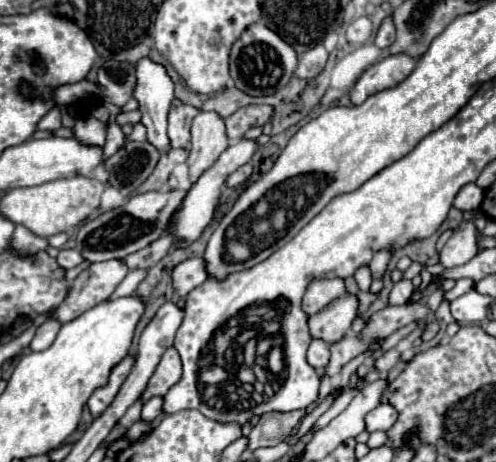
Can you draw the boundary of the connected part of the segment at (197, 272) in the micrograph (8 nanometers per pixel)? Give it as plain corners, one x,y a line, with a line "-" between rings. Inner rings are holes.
203,257
183,261
181,265
177,265
173,269
175,297
179,297
179,299
185,297
187,293
191,293
191,289
199,287
207,279
209,279
209,273
207,273
207,263
203,261

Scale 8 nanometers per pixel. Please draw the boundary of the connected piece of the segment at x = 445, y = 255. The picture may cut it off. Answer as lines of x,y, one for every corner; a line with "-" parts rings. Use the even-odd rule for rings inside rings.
463,219
439,253
441,265
457,267
457,265
465,265
467,261
471,261
471,257
475,257
475,253
479,251
475,233
477,233
475,223

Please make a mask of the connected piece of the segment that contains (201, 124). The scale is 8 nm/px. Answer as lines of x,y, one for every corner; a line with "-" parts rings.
199,111
191,125
191,151
187,157
189,179
195,183
227,149
223,119
213,111

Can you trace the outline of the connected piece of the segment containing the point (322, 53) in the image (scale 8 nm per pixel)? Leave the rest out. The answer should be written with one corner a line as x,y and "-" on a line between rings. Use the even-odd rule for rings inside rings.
315,45
313,49
305,51
299,57
295,75
301,77
301,79
313,79
313,77
317,77
323,71
323,67
325,67
327,57
329,57
329,53
325,51
325,47
323,45

